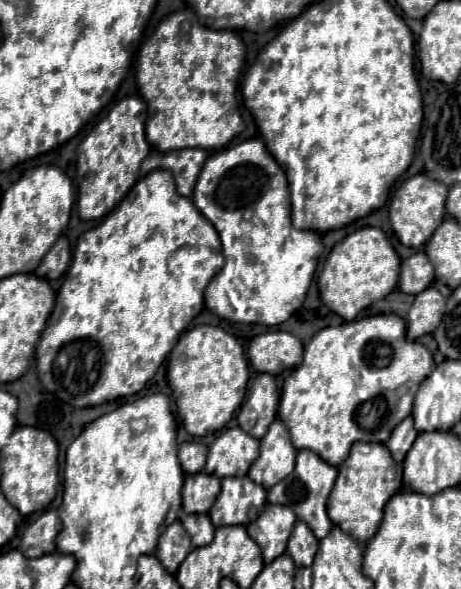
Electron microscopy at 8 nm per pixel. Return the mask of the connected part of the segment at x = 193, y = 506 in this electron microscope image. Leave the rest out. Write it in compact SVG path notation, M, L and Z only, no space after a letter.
M206 471L186 475L182 489L182 507L186 513L208 513L216 495L220 493L220 479Z

